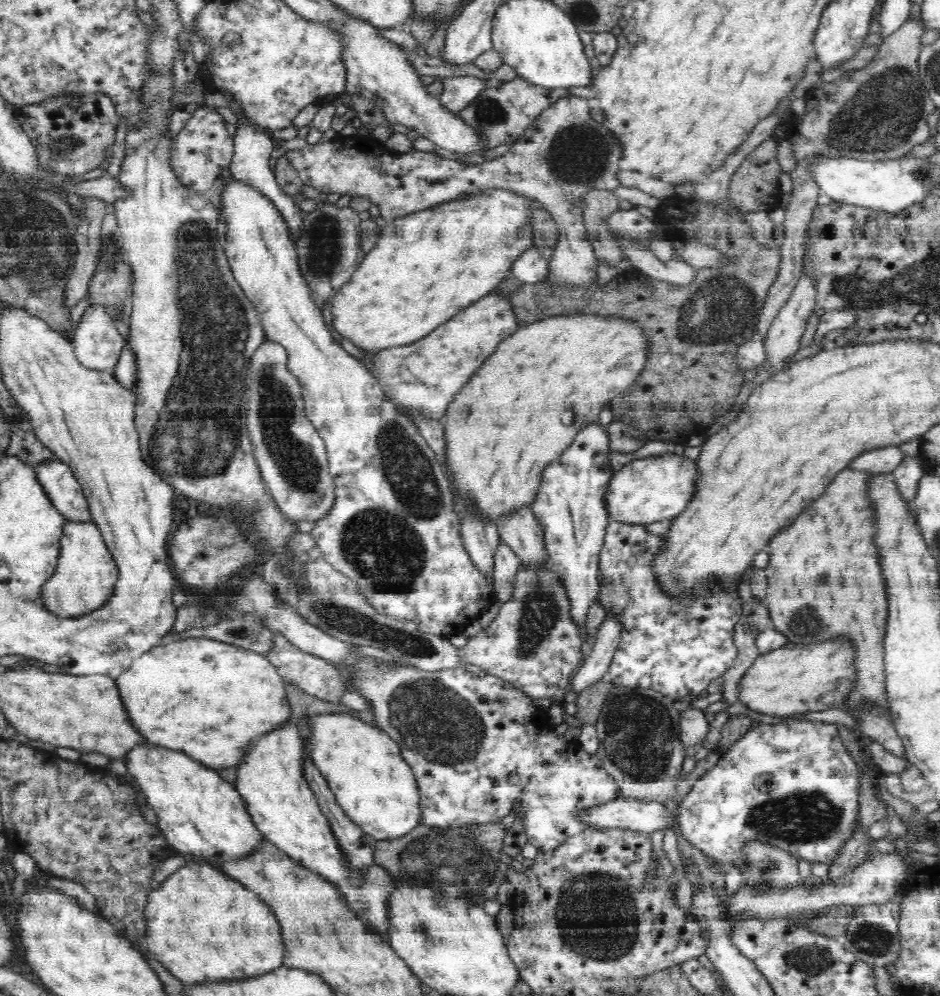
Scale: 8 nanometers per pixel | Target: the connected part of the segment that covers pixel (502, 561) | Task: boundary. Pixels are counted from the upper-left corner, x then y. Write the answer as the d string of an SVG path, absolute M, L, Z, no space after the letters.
M500 543L494 555L493 589L495 600L505 602L511 599L512 581L521 564L519 557L505 543Z

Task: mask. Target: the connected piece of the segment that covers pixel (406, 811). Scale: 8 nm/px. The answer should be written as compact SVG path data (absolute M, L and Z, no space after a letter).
M329 713L311 716L307 720L307 752L311 763L322 774L323 779L334 793L337 804L344 813L366 834L377 841L400 838L413 831L422 820L419 811L419 791L415 775L402 759L398 744L378 730L376 724L369 724L347 713Z

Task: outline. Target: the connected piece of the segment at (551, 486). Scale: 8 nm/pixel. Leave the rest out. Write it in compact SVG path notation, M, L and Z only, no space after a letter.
M590 423L575 436L572 446L566 448L560 458L550 462L550 466L540 474L542 484L536 489L530 507L543 530L543 544L546 545L551 568L561 576L572 599L572 616L581 622L580 637L583 641L586 638L586 613L601 587L598 561L611 521L605 494L615 471L608 462L610 437L603 426Z

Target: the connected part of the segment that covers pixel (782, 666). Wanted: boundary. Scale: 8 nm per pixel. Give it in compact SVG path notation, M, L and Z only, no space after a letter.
M842 637L809 645L789 642L756 658L738 683L738 697L750 710L772 716L840 707L856 684L854 656L854 645Z

